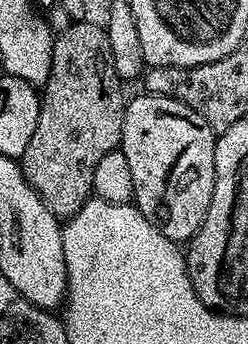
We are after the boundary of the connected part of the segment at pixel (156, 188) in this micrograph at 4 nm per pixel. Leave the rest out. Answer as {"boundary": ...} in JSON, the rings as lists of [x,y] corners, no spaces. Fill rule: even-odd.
{"boundary":[[[140,93],[128,100],[123,117],[119,150],[127,157],[134,181],[135,205],[163,233],[178,245],[188,244],[203,225],[215,189],[215,145],[211,124],[195,109],[171,97]]]}

